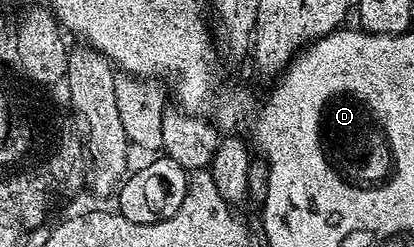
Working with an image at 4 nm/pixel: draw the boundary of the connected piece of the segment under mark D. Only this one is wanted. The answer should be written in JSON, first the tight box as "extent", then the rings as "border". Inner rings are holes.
{"extent":[318,90,394,190],"border":[[[334,90],[334,94],[330,94],[330,98],[322,101],[322,110],[318,110],[318,154],[322,154],[322,162],[326,162],[326,170],[330,170],[330,174],[334,174],[334,178],[338,178],[338,182],[342,182],[342,186],[346,186],[346,190],[382,190],[382,186],[390,186],[390,177],[392,166],[387,159],[394,150],[394,141],[390,138],[390,130],[386,130],[386,122],[382,122],[382,118],[376,117],[374,106],[370,106],[367,98],[358,98],[358,94],[354,94],[351,90]]]}

